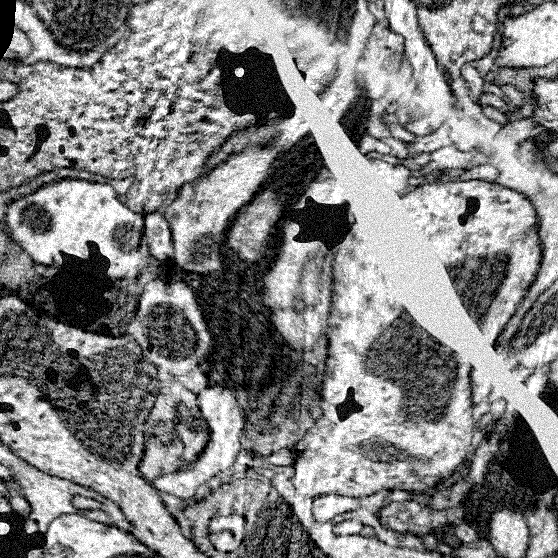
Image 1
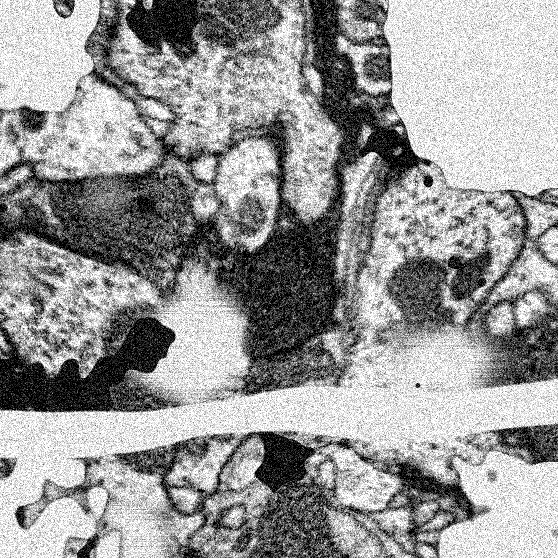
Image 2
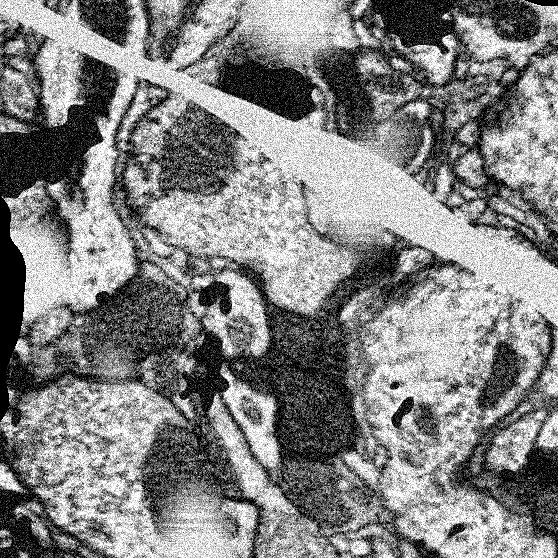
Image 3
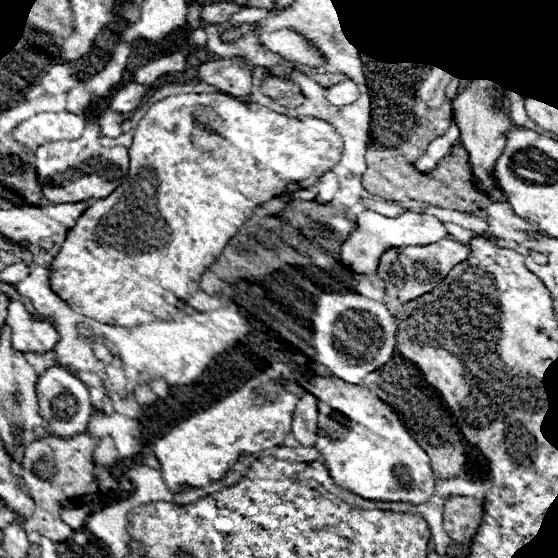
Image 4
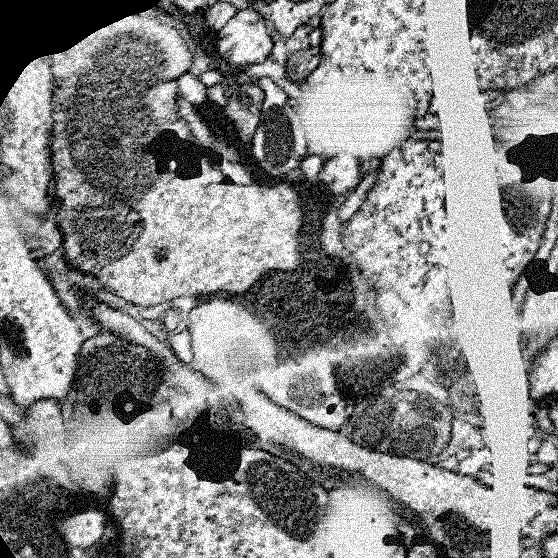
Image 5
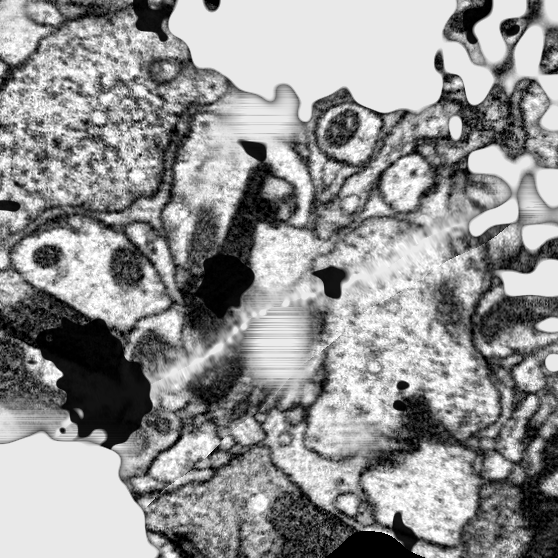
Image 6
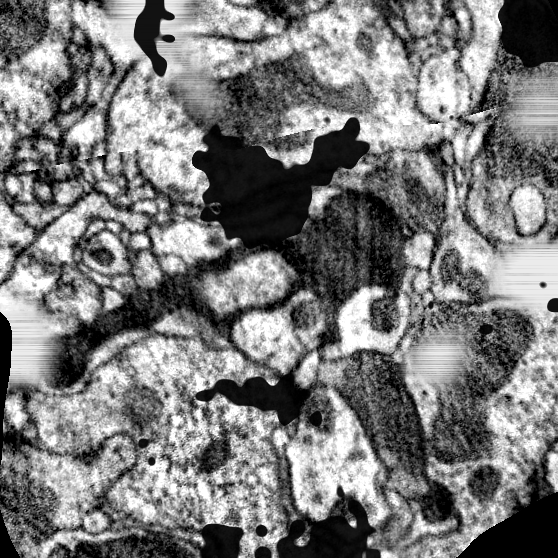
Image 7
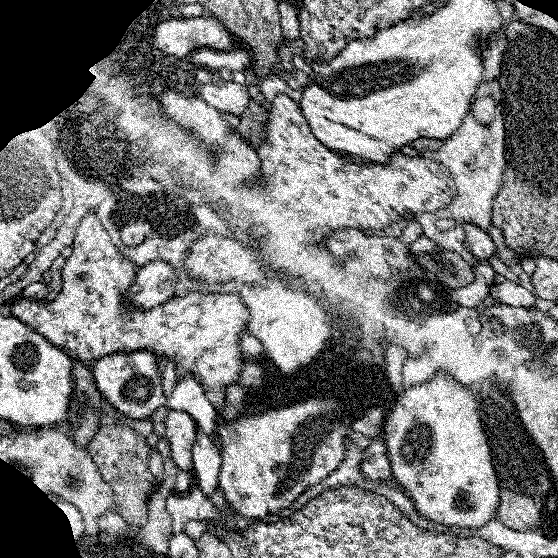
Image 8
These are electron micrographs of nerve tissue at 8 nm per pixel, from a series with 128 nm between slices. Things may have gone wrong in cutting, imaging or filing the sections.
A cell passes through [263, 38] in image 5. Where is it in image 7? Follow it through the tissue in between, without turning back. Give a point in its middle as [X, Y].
[18, 297]

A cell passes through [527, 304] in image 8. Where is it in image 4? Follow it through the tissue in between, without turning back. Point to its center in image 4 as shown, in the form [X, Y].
[361, 250]

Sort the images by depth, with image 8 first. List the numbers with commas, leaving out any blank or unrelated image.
8, 6, 4, 1, 7, 2, 3, 5

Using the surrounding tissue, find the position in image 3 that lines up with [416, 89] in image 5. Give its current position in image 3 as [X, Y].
[556, 198]

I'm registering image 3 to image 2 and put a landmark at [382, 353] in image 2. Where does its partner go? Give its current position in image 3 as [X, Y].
[407, 475]

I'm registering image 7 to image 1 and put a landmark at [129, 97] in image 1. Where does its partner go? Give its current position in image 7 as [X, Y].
[200, 486]

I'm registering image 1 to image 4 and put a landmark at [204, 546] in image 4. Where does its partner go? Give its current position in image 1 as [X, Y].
[202, 81]

